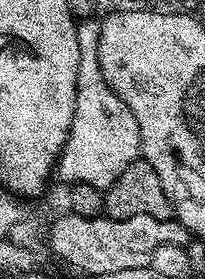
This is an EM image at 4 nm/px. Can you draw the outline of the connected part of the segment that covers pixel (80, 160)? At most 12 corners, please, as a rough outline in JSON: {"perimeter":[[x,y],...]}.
{"perimeter":[[77,23],[65,184],[109,189],[141,158],[139,124],[101,71],[101,24]]}

